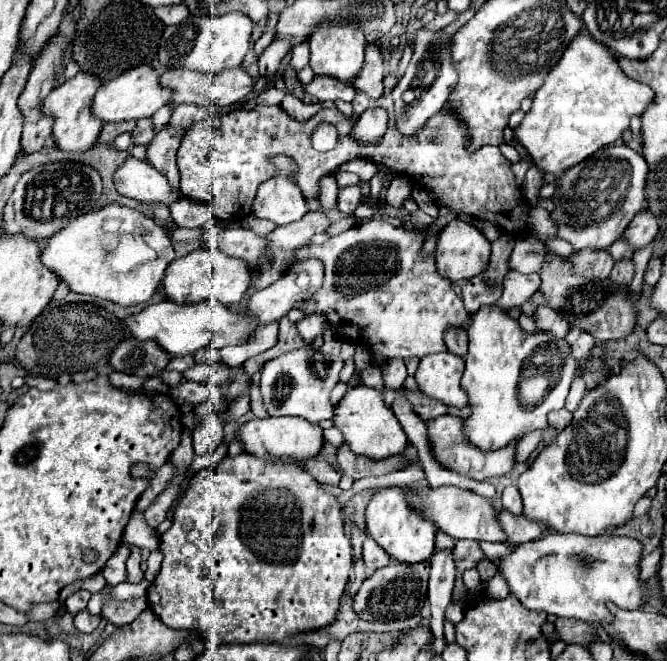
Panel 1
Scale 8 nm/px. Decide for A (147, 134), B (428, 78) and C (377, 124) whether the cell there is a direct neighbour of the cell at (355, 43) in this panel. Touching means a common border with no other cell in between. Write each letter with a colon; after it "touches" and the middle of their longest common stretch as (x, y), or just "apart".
A: apart
B: apart
C: apart

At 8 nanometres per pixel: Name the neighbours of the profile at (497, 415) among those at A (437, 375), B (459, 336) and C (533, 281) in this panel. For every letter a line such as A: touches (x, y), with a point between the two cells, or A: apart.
A: touches (461, 384)
B: touches (468, 343)
C: touches (499, 308)

